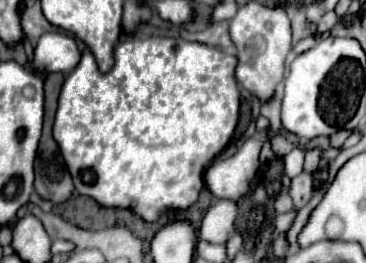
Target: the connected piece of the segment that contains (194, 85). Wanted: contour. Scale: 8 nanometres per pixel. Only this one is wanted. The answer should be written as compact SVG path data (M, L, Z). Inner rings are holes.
M133 37L125 39L115 45L115 63L107 73L101 73L95 65L95 59L89 51L81 55L81 63L75 71L69 73L61 87L59 95L59 107L53 123L53 139L59 145L59 151L63 155L63 161L73 177L73 185L81 195L87 195L95 199L103 207L125 207L133 209L137 215L141 215L145 221L157 221L161 215L169 211L183 211L191 207L197 201L197 195L203 187L203 167L211 163L213 157L217 157L227 143L233 137L233 131L239 121L239 87L235 81L235 57L223 53L217 47L209 47L203 43L191 43L185 39L173 39L173 37Z

